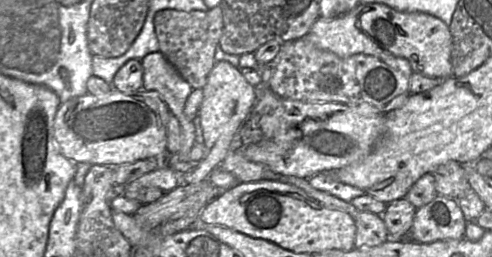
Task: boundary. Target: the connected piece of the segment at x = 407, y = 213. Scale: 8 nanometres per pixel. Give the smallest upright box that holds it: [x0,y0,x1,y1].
[383,198,417,240]

